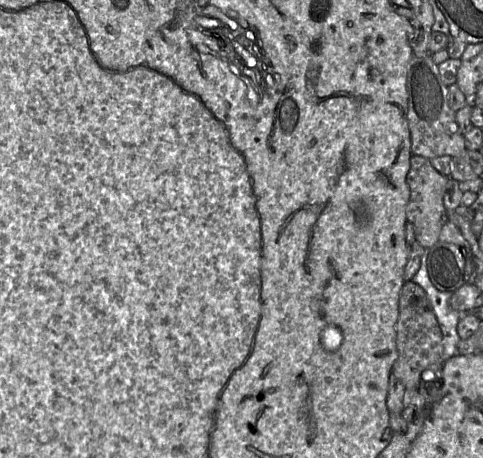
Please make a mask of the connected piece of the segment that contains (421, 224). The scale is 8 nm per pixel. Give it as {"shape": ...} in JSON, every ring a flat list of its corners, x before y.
{"shape":[[412,155,407,173,409,200,406,208,406,219,413,224,417,241,424,248,430,248,439,241,439,235,447,220,447,209,444,205,444,193,449,177,440,174,431,161,420,155]]}

